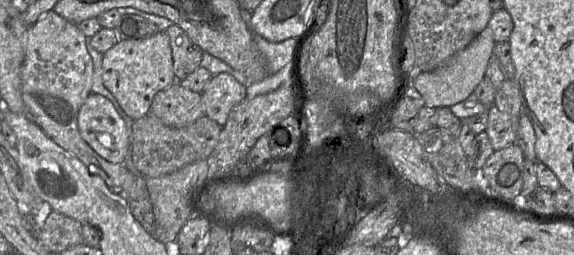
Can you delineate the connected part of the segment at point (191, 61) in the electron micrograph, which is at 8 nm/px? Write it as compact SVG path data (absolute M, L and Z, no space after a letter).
M172 24L165 32L169 37L172 50L176 81L181 81L200 66L203 51L191 41L180 26Z

